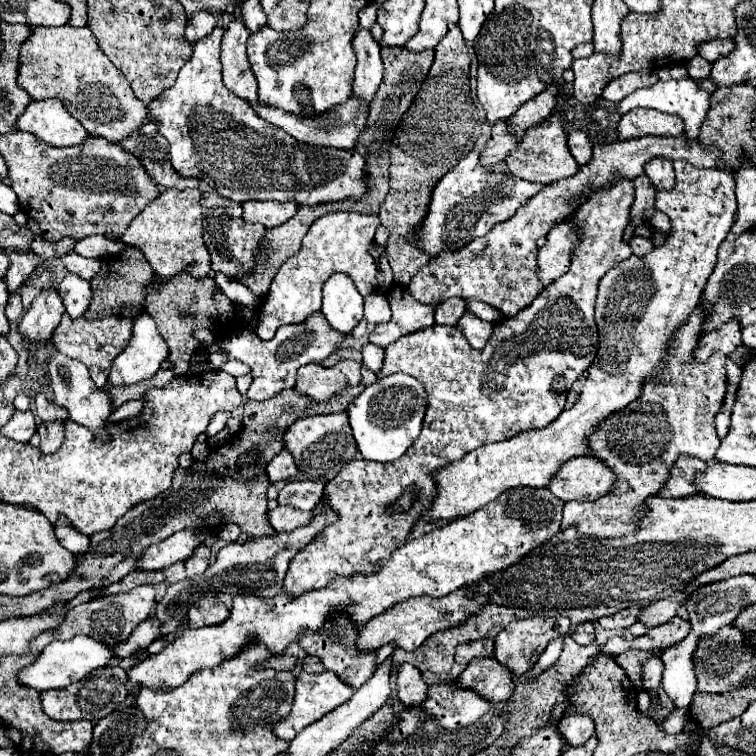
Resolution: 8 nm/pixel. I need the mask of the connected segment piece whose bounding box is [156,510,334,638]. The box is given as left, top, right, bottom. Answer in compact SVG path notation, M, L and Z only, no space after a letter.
M324 510L324 512L318 512L316 520L312 520L310 526L302 526L292 532L276 532L274 536L266 536L260 540L248 540L246 544L232 542L232 544L226 544L224 548L220 548L216 554L216 562L206 568L204 576L186 578L182 582L170 584L166 594L162 596L162 600L156 604L156 618L160 622L160 638L174 634L178 630L180 622L186 618L186 614L182 614L182 610L188 610L202 596L208 596L208 594L214 596L214 592L224 592L224 594L232 594L232 596L252 594L252 596L272 598L272 596L280 594L284 588L282 582L284 582L292 556L300 548L310 544L310 540L324 530L324 524L332 524L332 522L334 522L334 512Z

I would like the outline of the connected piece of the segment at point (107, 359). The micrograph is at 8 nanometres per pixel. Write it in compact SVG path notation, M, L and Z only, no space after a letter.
M62 314L62 322L54 330L52 340L54 340L54 346L62 354L86 364L96 386L104 388L108 384L108 372L110 372L112 360L126 348L126 344L132 338L132 324L134 322L130 318L122 318L122 316L110 316L110 318L102 318L102 320L92 322L86 318L72 320L68 314Z

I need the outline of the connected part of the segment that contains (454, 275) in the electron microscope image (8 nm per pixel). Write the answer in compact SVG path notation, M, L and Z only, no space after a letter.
M684 132L676 138L640 136L632 140L594 146L594 158L588 164L580 166L576 176L544 186L540 194L536 194L516 212L516 216L496 224L486 236L472 240L458 252L442 252L436 260L430 260L408 284L410 294L422 304L440 304L452 296L476 298L494 306L504 316L514 316L542 292L540 280L536 278L536 240L540 236L546 236L554 224L566 222L580 208L586 194L612 186L616 178L634 180L636 176L644 174L644 164L656 156L686 160L696 168L718 168L718 164L722 162L722 154L716 146L700 146L698 140L688 142Z

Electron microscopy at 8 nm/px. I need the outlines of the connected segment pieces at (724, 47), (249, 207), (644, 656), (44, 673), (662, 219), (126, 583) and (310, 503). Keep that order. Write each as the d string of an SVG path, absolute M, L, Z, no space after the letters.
M710 40L710 42L700 44L698 56L706 58L708 62L716 62L720 56L726 56L732 50L734 50L734 42L732 40Z
M256 200L244 202L242 208L244 208L246 222L252 222L252 224L260 222L266 228L288 222L298 210L298 206L294 202L256 202Z
M628 650L628 652L622 652L620 656L616 656L616 662L618 666L622 666L630 678L630 682L640 688L642 684L642 678L640 678L640 672L642 672L642 664L650 658L650 656L660 656L662 650L658 652L644 652L644 650Z
M76 636L66 642L54 640L40 652L40 656L34 660L34 664L30 664L18 672L18 684L26 686L26 688L34 688L38 692L40 692L40 682L42 682L42 692L54 690L54 688L66 688L74 682L80 682L94 668L106 666L108 662L112 662L112 646L92 640L90 636Z
M660 212L652 214L652 228L654 228L656 232L668 234L668 230L670 230L670 220L668 220L668 216L666 216L666 214L660 214Z
M134 570L130 572L128 576L124 576L120 582L114 582L102 590L96 592L96 596L108 596L108 594L124 594L136 586L142 586L142 584L162 584L166 582L166 576L162 570L158 572L144 572L144 570Z
M324 478L288 482L278 494L278 504L292 504L292 506L308 512L320 502L324 486L326 486Z

